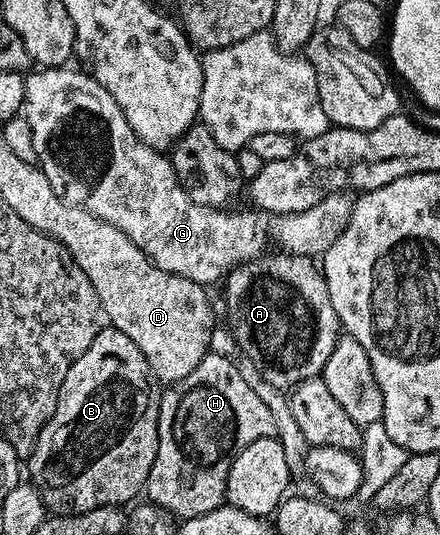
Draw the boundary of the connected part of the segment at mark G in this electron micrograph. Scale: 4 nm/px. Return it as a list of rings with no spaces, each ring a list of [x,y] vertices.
[[[73,66],[41,68],[40,70],[33,71],[30,71],[28,75],[25,76],[25,107],[23,109],[23,115],[25,121],[31,126],[31,138],[35,138],[35,154],[39,161],[39,167],[43,174],[47,174],[47,182],[51,186],[51,190],[55,190],[55,194],[59,194],[59,198],[63,198],[63,202],[67,202],[71,206],[79,206],[83,210],[95,214],[95,218],[99,218],[103,222],[115,226],[115,230],[127,234],[127,238],[131,238],[134,246],[141,250],[152,264],[159,266],[159,270],[167,270],[171,274],[179,274],[183,278],[191,278],[191,282],[195,282],[196,284],[204,284],[206,286],[212,286],[212,284],[220,285],[225,277],[228,276],[229,273],[234,272],[241,264],[247,264],[251,260],[258,259],[258,257],[268,249],[265,247],[269,244],[269,236],[277,243],[276,247],[280,249],[280,251],[288,252],[291,256],[320,258],[324,256],[326,250],[329,249],[331,242],[335,242],[335,238],[339,238],[339,234],[347,226],[347,222],[351,218],[354,201],[350,198],[348,199],[348,195],[346,195],[345,192],[336,192],[327,198],[323,198],[323,202],[315,202],[315,206],[311,206],[311,210],[303,210],[295,214],[283,214],[282,216],[274,216],[260,210],[225,212],[229,210],[208,208],[202,204],[197,204],[189,197],[184,186],[179,182],[179,178],[173,169],[172,159],[170,159],[164,151],[147,146],[137,137],[135,130],[131,130],[131,122],[127,122],[123,110],[119,110],[119,102],[115,102],[115,98],[111,98],[111,94],[107,94],[107,90],[103,86],[99,86],[99,82],[94,76],[90,76],[89,73],[84,70],[78,70],[78,72],[76,72]]]

